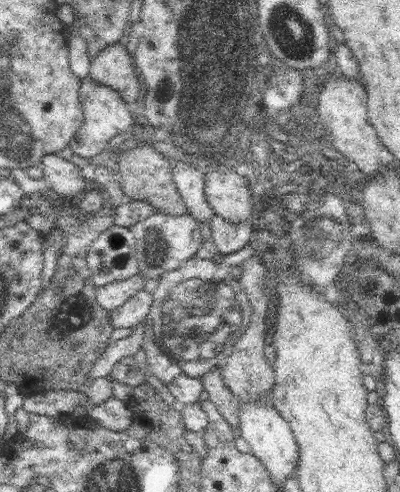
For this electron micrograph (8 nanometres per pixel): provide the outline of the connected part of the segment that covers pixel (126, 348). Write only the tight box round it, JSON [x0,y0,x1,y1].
[87,332,141,378]

